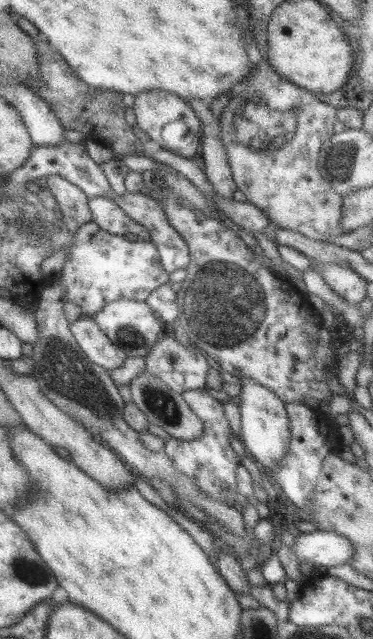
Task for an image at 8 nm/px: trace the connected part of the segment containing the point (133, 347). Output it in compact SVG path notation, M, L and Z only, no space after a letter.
M124 298L115 300L105 304L100 311L93 314L92 318L100 331L127 357L146 356L162 333L167 330L164 322L152 313L145 301L140 300L126 300Z

